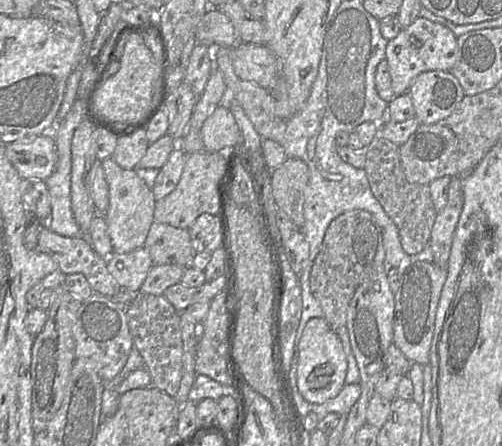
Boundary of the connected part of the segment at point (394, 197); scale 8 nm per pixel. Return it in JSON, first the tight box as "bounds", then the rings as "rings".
{"bounds":[365,136,435,255],"rings":[[[376,136],[365,149],[367,174],[373,195],[379,201],[386,214],[392,219],[399,231],[403,250],[408,255],[421,253],[430,241],[435,223],[435,210],[429,185],[410,182],[402,168],[400,146],[380,136]]]}

